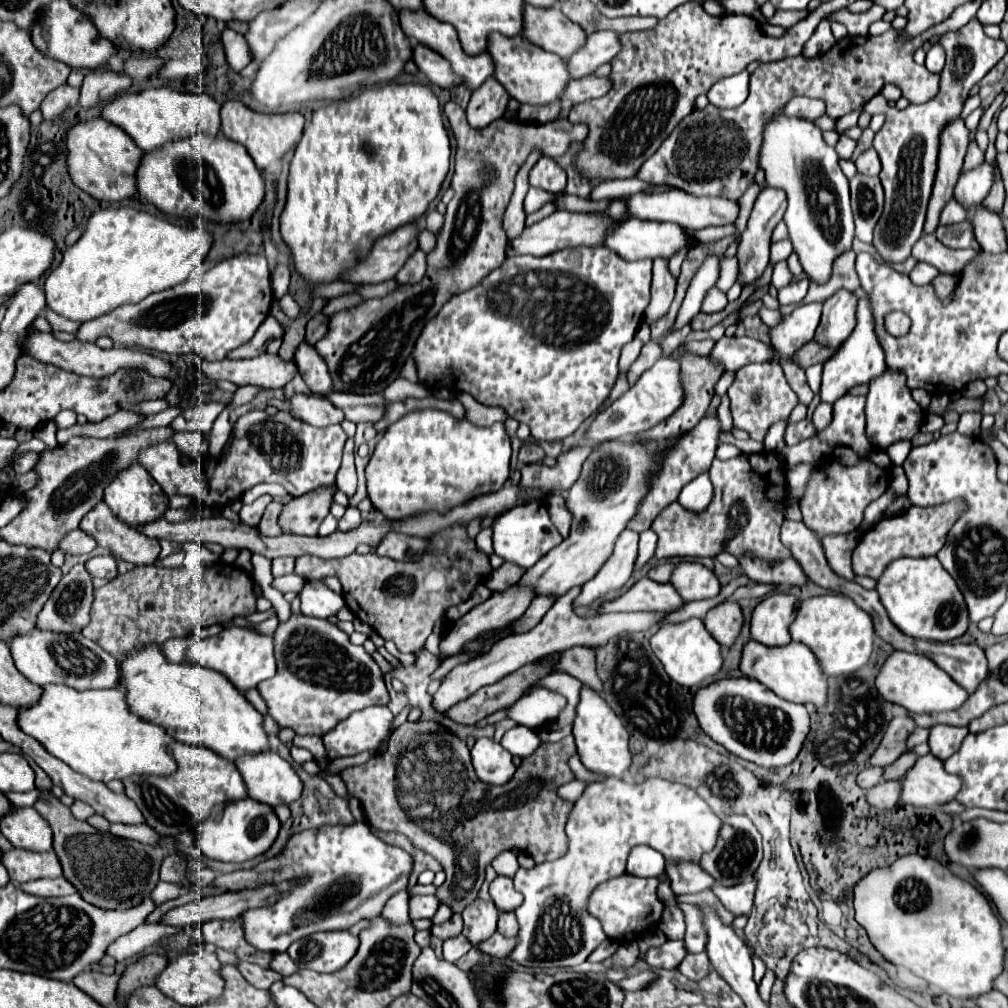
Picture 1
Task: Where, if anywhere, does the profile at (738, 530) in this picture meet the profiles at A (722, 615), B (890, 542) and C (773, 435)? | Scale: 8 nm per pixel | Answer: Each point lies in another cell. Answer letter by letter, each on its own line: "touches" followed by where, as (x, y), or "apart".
A: apart
B: apart
C: touches (771, 452)

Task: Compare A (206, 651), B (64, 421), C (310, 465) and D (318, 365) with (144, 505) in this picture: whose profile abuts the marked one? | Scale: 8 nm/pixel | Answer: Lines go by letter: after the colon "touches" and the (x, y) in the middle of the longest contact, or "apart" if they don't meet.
A: apart
B: apart
C: touches (153, 478)
D: apart

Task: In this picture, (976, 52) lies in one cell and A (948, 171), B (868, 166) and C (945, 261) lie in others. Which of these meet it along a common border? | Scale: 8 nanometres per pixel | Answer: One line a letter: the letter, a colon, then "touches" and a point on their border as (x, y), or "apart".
A: touches (935, 172)
B: touches (879, 159)
C: touches (915, 243)

